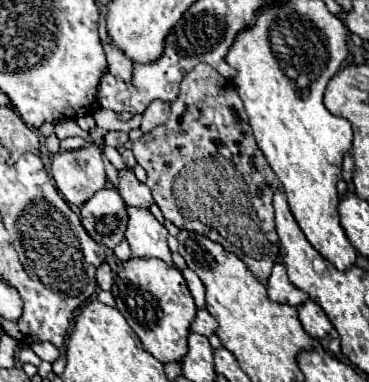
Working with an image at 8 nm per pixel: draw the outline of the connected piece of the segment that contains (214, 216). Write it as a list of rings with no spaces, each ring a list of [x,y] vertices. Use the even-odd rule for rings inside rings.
[[[207,63],[195,65],[195,69],[181,81],[181,91],[177,101],[171,105],[171,117],[167,123],[151,133],[143,133],[143,137],[133,143],[133,153],[137,163],[147,171],[147,187],[165,219],[179,229],[191,229],[221,243],[227,251],[245,261],[261,281],[267,281],[279,255],[271,197],[275,195],[275,189],[281,189],[281,185],[255,143],[233,81],[219,75]]]

